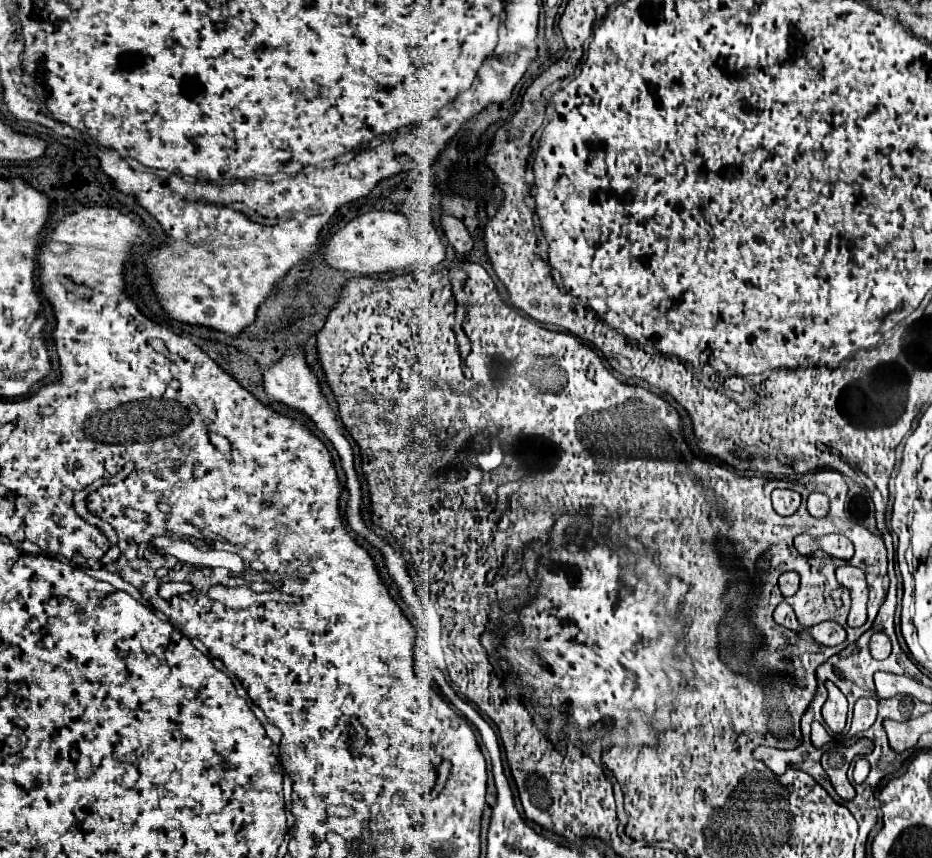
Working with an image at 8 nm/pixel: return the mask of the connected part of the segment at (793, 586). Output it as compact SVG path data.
M796 571L780 575L780 591L782 593L786 593L786 591L794 593L794 591L798 591L798 585L800 585L800 575Z

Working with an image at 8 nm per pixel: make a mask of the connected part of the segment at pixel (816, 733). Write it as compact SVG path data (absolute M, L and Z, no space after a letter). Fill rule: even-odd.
M812 721L812 745L814 747L824 747L824 745L828 745L832 741L834 741L834 737L828 733L828 729L822 723Z

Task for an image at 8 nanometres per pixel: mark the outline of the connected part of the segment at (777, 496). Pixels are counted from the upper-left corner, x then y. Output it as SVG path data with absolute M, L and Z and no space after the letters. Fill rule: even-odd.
M774 489L772 491L772 503L774 503L774 509L782 515L786 515L788 511L796 511L798 505L800 505L802 497L800 493L796 491L788 491L788 489Z

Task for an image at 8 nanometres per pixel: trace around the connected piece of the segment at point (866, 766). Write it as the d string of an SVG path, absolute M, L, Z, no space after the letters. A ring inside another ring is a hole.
M860 757L856 761L856 767L854 767L854 781L856 783L864 783L866 777L868 777L868 773L870 773L870 763L868 763L866 757Z

